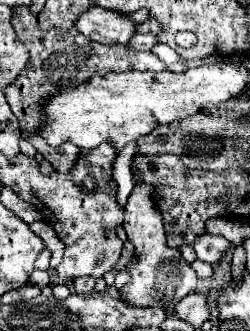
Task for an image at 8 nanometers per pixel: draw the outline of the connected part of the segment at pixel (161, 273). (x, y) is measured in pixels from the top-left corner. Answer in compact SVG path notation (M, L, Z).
M136 184L132 196L128 198L128 204L124 208L124 230L128 234L128 240L134 244L134 256L136 262L128 268L130 280L128 284L122 288L122 298L132 304L132 306L156 306L160 304L162 308L170 308L176 306L186 294L196 290L198 284L198 276L196 272L190 268L190 264L182 258L180 250L170 248L166 244L166 236L164 236L164 228L162 228L162 220L160 220L160 212L156 212L156 208L152 208L152 200L148 200L148 188L144 188L144 184Z

